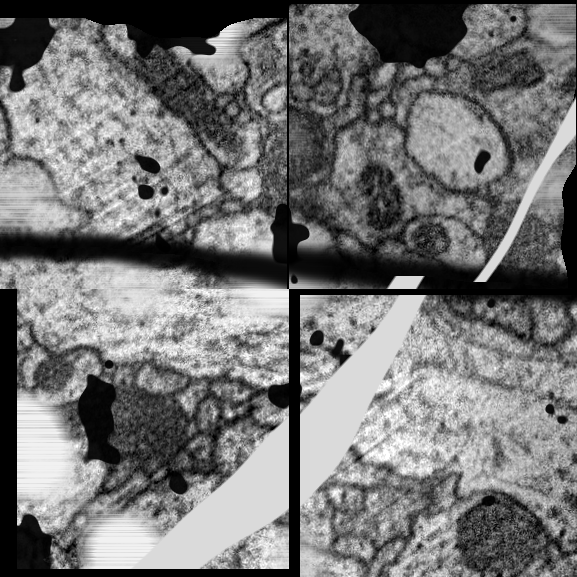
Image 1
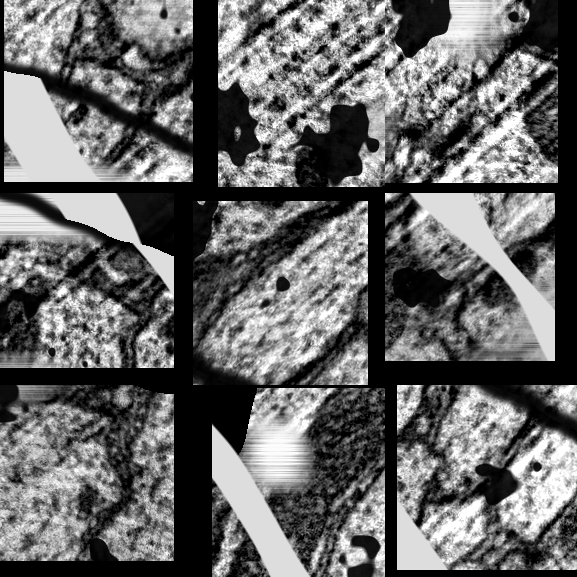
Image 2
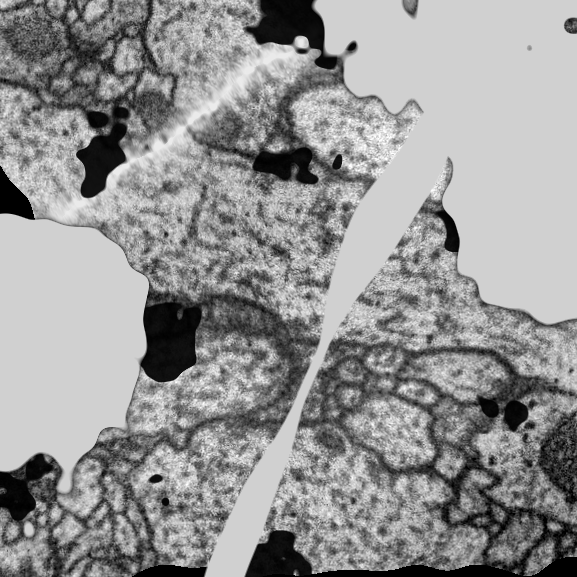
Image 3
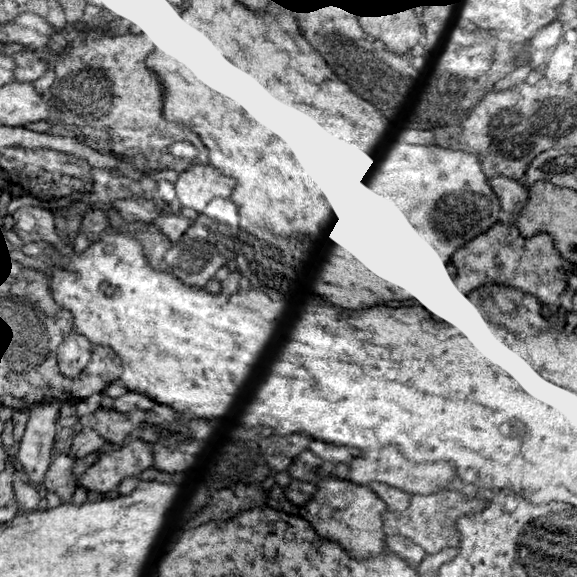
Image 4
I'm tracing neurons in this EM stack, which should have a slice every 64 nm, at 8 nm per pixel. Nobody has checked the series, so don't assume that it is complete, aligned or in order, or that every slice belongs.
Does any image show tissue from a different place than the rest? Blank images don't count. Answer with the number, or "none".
2

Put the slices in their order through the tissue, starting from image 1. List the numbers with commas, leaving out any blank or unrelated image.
1, 4, 3

